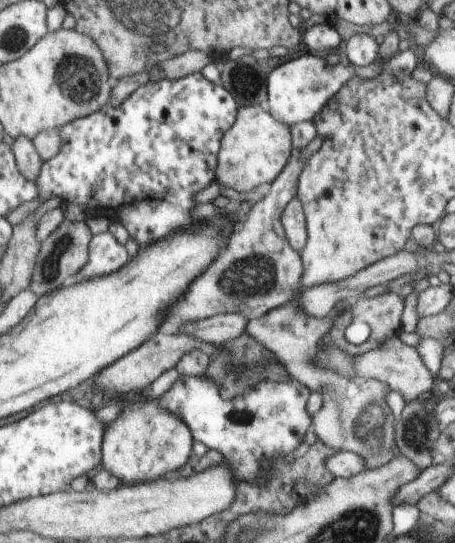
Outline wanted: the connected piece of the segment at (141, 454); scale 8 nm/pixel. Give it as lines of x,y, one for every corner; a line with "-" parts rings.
141,399
124,407
119,417
108,425
103,444
103,466
122,484
154,482
180,471
192,458
192,430
180,417
158,407
158,401

